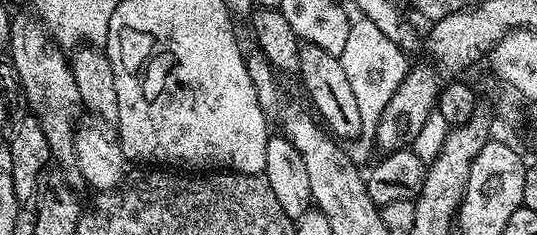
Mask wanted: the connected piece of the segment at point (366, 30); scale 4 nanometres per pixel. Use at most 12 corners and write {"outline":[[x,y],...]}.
{"outline":[[351,22],[341,58],[362,132],[375,124],[409,68],[374,23]]}

